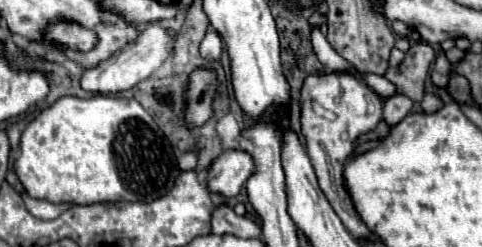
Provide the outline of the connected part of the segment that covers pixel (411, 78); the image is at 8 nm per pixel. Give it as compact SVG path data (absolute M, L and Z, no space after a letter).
M419 41L411 45L411 49L405 53L405 59L399 67L389 67L385 71L385 77L397 85L397 93L407 95L413 101L421 101L425 95L423 83L427 79L433 61L435 61L433 47Z

